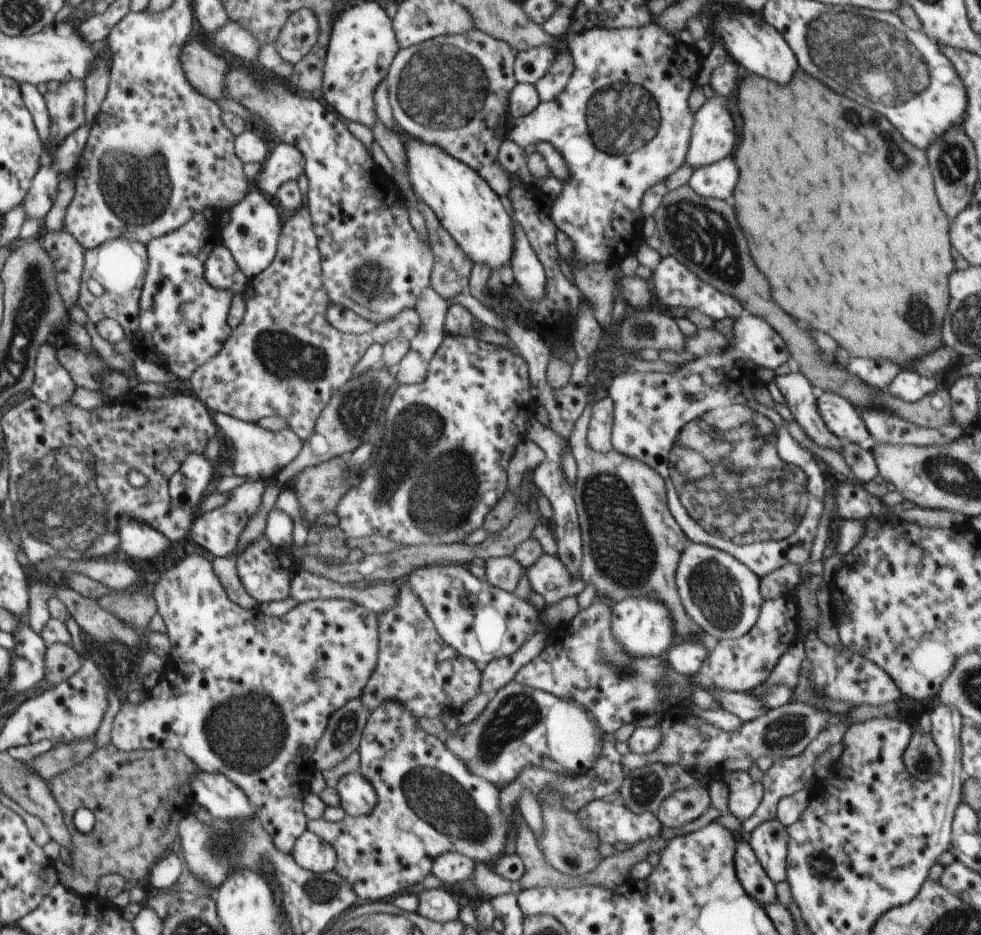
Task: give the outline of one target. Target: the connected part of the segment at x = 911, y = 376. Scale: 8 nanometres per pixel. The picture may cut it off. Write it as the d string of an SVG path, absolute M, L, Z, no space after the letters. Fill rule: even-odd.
M900 372L886 387L893 397L913 403L936 390L938 382L931 375L920 372Z

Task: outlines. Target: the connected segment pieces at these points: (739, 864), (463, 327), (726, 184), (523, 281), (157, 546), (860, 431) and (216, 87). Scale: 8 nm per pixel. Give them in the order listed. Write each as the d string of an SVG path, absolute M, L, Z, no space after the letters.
M746 836L736 838L735 869L744 890L761 905L777 902L775 882L766 874L758 862Z
M450 305L444 321L445 337L472 337L476 340L494 343L520 354L513 340L503 331L485 325L475 319L462 305Z
M724 158L716 164L695 170L688 184L690 188L704 198L728 200L738 182L738 168L732 158Z
M514 222L514 242L511 258L513 277L523 295L529 299L539 299L545 295L547 278L544 267L534 252L528 235L520 223Z
M121 515L118 520L118 532L120 535L119 552L126 558L136 558L136 560L150 560L150 558L154 558L154 556L158 556L158 554L160 554L160 558L162 558L162 552L166 552L166 550L172 546L172 541L169 538L166 538L154 527L151 527L146 523L140 523L139 520L132 518L132 516Z
M824 391L817 398L817 407L826 428L832 434L869 451L875 446L876 442L861 414L848 399L832 391Z
M190 37L183 46L180 64L188 82L200 94L216 100L227 97L223 85L223 78L228 66L224 58L207 48L204 39Z

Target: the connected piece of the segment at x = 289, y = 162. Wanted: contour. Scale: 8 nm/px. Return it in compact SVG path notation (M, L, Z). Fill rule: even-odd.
M279 143L267 156L262 170L256 176L251 187L264 194L276 196L284 182L297 180L305 172L304 155L288 143Z

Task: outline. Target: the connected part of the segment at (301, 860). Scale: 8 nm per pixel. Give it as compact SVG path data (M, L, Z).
M308 830L298 837L291 853L302 868L318 874L334 870L337 863L335 848L320 835Z

